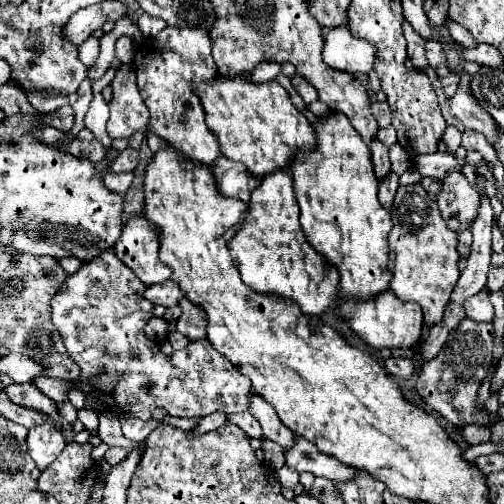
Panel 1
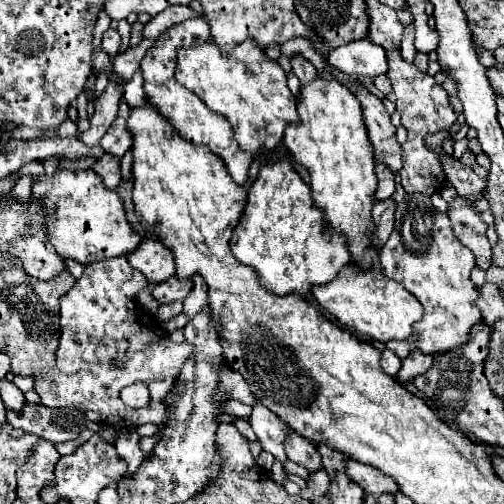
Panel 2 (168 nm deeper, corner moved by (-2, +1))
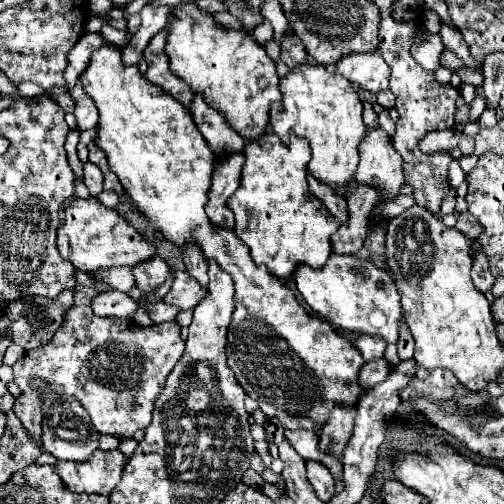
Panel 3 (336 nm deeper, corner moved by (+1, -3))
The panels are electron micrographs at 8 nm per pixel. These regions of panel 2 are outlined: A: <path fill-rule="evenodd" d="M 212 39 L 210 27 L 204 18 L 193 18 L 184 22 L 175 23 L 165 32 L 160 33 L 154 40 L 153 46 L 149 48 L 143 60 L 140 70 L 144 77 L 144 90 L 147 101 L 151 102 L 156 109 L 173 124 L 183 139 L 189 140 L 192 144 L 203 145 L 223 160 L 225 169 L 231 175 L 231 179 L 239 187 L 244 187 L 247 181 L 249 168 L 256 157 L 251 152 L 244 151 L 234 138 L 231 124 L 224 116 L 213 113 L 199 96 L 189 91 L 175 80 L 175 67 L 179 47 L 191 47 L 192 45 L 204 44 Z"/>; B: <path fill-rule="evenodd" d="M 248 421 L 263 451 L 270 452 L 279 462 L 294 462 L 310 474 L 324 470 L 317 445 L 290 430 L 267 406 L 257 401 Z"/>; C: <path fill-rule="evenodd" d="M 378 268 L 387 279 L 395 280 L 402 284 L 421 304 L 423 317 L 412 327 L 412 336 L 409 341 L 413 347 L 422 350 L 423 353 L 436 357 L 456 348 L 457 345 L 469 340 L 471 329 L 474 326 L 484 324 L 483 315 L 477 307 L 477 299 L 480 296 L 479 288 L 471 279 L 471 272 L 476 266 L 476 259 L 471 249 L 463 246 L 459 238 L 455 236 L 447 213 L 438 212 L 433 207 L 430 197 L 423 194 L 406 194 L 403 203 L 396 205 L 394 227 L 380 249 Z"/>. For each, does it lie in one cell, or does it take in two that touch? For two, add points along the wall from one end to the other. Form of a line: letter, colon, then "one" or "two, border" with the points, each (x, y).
A: one
B: two, border (290, 430), (283, 439), (283, 449), (288, 460)
C: one

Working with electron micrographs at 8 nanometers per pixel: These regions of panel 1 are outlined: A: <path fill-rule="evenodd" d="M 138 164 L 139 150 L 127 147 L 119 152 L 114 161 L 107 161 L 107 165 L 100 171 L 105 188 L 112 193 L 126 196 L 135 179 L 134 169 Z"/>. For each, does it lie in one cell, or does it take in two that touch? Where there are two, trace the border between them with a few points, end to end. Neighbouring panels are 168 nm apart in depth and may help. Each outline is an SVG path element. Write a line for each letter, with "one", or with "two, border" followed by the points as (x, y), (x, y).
A: two, border (112, 161), (109, 164), (109, 169), (112, 172), (133, 172)

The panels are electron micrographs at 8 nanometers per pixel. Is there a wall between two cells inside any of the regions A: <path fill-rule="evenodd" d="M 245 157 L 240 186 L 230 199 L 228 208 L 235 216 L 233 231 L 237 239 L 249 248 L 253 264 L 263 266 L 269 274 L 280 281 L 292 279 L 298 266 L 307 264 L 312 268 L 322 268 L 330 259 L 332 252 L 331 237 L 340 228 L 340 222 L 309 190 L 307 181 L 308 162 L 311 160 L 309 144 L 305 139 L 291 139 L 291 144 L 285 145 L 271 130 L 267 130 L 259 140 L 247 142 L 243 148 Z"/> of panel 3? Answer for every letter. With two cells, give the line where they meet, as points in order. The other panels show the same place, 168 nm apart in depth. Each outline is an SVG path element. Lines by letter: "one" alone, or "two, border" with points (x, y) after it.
A: one

